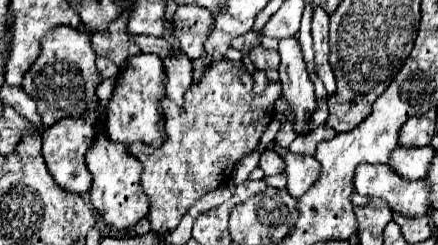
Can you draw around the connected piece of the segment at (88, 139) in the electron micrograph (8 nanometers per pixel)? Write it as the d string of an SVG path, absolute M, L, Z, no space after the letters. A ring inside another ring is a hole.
M86 112L80 118L62 118L54 126L42 132L42 154L48 166L48 172L56 180L58 186L70 192L86 194L92 186L92 176L84 164L84 154L92 146L94 140L94 112Z

